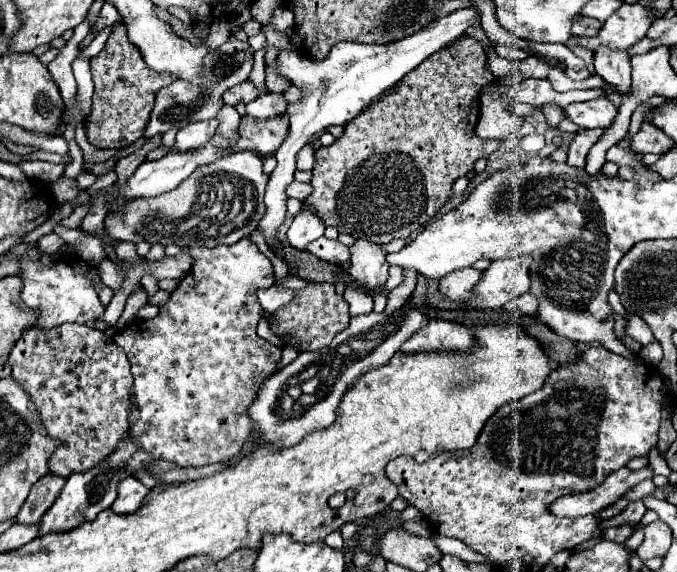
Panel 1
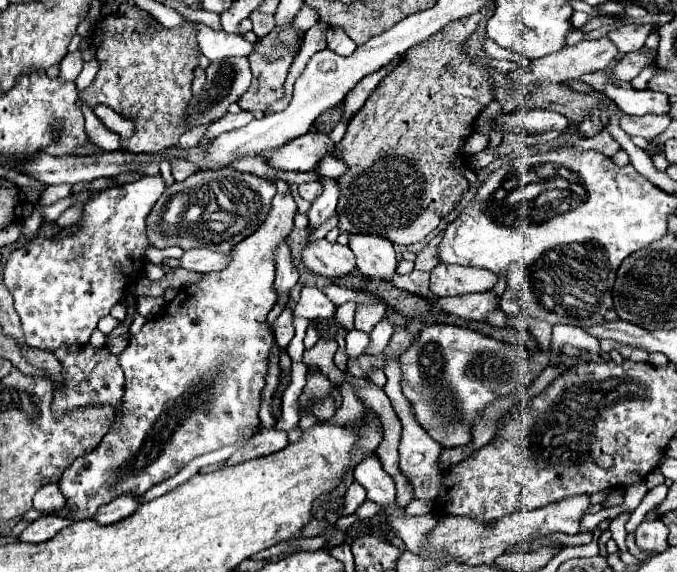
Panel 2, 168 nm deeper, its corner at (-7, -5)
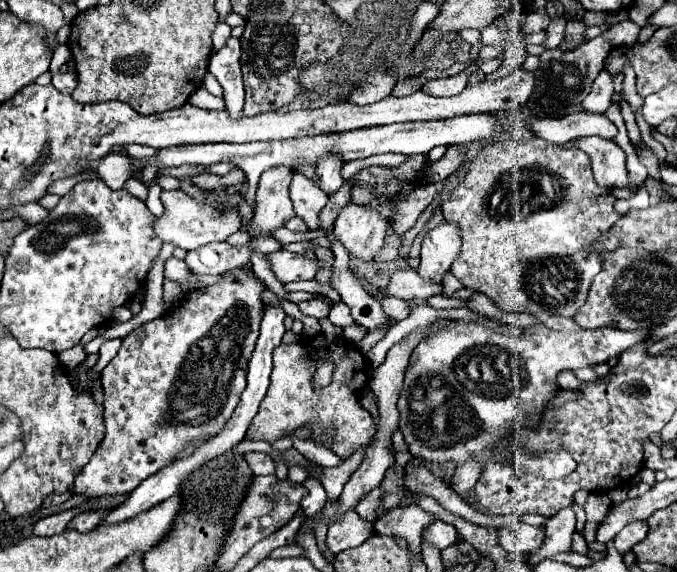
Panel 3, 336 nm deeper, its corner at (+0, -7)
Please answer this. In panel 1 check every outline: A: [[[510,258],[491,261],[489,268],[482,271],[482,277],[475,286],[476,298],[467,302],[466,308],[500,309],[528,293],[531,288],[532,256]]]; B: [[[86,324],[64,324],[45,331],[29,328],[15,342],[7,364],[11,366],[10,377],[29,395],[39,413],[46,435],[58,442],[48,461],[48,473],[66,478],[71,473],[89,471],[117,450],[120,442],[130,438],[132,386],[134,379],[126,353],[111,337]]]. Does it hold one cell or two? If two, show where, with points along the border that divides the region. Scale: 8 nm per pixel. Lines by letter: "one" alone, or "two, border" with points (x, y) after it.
A: one
B: one

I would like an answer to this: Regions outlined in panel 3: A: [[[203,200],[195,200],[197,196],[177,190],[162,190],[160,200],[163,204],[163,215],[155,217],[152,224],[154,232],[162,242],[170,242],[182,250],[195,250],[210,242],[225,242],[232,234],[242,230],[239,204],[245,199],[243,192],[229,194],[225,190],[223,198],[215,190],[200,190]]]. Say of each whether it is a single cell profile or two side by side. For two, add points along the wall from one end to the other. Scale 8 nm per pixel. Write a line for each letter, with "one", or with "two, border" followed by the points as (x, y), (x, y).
A: one

